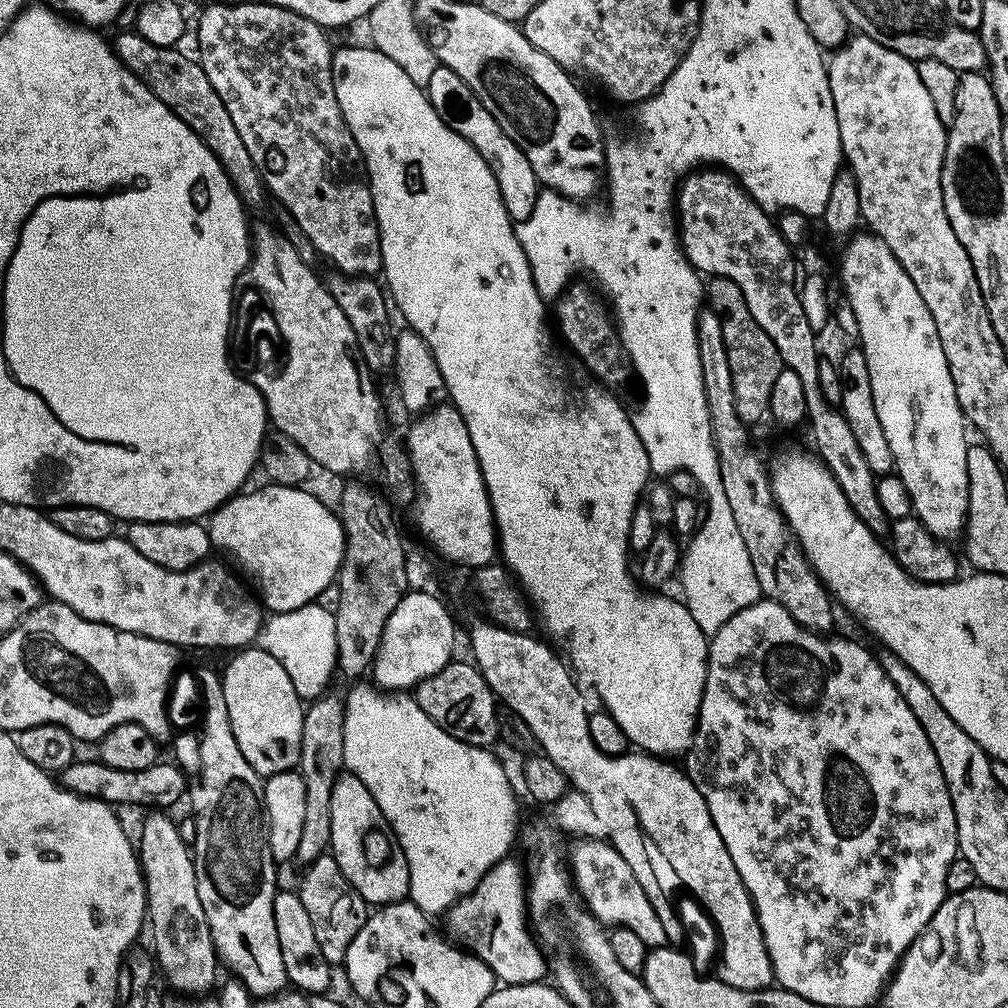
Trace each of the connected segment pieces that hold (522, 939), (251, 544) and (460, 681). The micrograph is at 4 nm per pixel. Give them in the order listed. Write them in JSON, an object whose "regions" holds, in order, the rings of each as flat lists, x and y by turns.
{"regions":[[[512,858,496,863,480,879,473,892,466,894,448,909,446,919,449,932,447,935,461,949,471,952,484,962,501,985,534,984,545,979,544,956,528,933,529,921,522,903,520,868]],[[271,482,265,485,265,488,256,488,253,492,241,491,216,509,207,521,206,531,211,547,221,548,226,555,236,559,235,567,247,577,250,584,252,579,251,587,261,605,269,613,275,614,298,610,319,601,319,596,337,583,344,560,345,536,339,515,333,509,331,512,314,493,307,492,307,487,291,488]],[[475,663,447,664,438,674,426,678,414,689,416,705,425,712,446,734,479,748,491,749,500,735,501,717,496,716,498,701,492,687,484,680]]]}

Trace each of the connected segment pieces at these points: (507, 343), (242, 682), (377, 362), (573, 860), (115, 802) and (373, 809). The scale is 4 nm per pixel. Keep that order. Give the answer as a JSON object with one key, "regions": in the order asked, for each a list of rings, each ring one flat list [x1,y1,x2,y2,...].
{"regions":[[[365,46,365,48,339,49,337,47,332,54,332,74,338,106,361,152,363,171,366,173,366,181,374,202,376,225,380,231,382,276,384,274,388,279,386,288,390,293,391,303,395,307,396,304,400,307,400,312,408,323,405,325,411,331,417,332,434,354,434,362,440,371,443,387,446,392,448,387,448,392,452,395,449,396,451,403,455,404,456,409,462,414,466,422,466,430,470,430,470,438,474,442,474,450,480,463,480,472,484,475,484,484,488,487,488,497,492,503,492,517,496,520,498,533,498,552,503,563,512,573,523,595,534,605,539,623,541,620,545,630,568,651,567,659,571,667,581,668,588,675,593,690,600,695,600,700,604,703,601,704,603,711,611,715,614,722,625,732,629,745,637,744,640,747,637,749,641,753,651,754,657,758,676,758,672,756,678,755,679,752,687,753,692,747,692,739,696,733,696,719,700,713,700,703,706,686,710,640,704,635,698,622,694,622,687,604,679,599,671,600,668,596,660,596,664,594,653,594,645,590,634,579,633,573,632,576,628,573,628,556,630,556,628,531,631,518,636,512,637,505,641,503,642,493,650,480,646,450,634,430,631,415,627,411,624,413,623,406,612,397,615,395,607,387,593,382,587,375,579,376,556,353,557,341,554,339,549,317,548,320,544,317,545,297,536,289,530,262,516,238,514,222,506,214,506,206,502,202,498,182,490,166,486,166,486,158,482,158,482,154,478,154,478,150,474,150,474,146,470,146,470,142,466,142,462,134,454,134,454,130,450,130,446,122,438,118,434,106,430,106,427,91,410,82,410,77,402,71,402,66,386,58,386,54,382,54,377,48]],[[249,646,237,651,222,671,222,687,230,726,242,750,242,758,254,766,262,778,279,772,291,772,299,765,305,705,290,682,290,674,263,646]],[[336,274,333,280,327,281,328,290,331,292,334,302,338,302,338,310,346,314,346,322,356,335,356,347,363,367,373,374,379,372,391,373,396,366,396,342,394,331,388,325,389,301,386,292,380,288,372,278,349,278,347,275]],[[580,838,575,841,572,853,567,853,566,860,570,865,570,875,580,899,593,918,604,926,634,930,638,938,647,944,649,949,668,944,668,935,650,902,646,890,634,878,634,870,626,866,626,858,618,850,600,838]],[[80,758,73,762,70,766,66,766,62,769,62,771,58,774,58,783,61,788,65,788,68,792,73,792,75,796,85,796,91,800,100,800,103,804,110,804,113,806,119,806,119,804,152,804,148,806,155,806,160,810,168,810,171,809,171,804,176,804,180,799,182,801,185,799,186,789,188,787,188,778,184,775,184,769,181,768,179,764,175,762,169,762,169,764,164,763,165,762,157,762,154,766,146,766,146,770,114,770,114,766,106,766,105,764,101,764,99,759,92,758,92,760,83,760,83,758]],[[347,770,339,773,333,784,333,793,330,794,330,840,330,855,338,862,340,873,369,905,395,904,408,896,408,863,400,843,392,835,392,828,386,822,382,810,378,810,378,802,374,802,370,790,366,790,357,776]]]}

